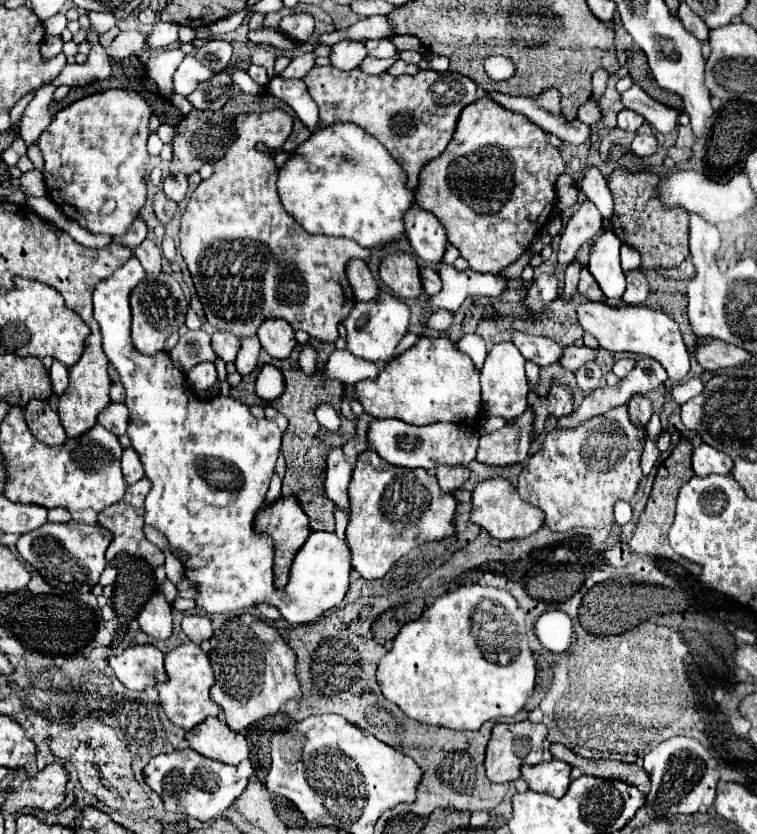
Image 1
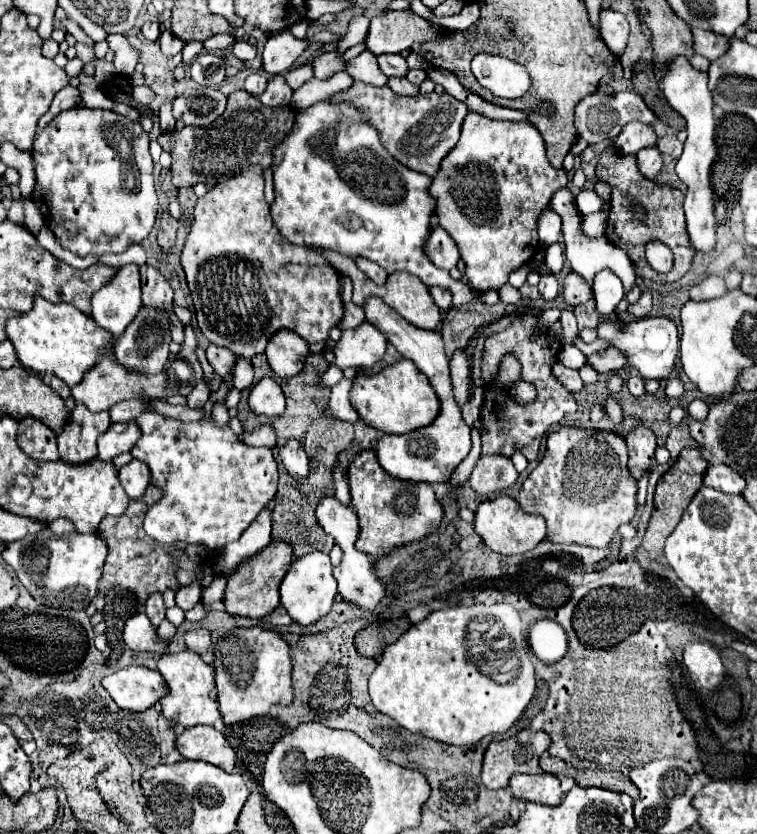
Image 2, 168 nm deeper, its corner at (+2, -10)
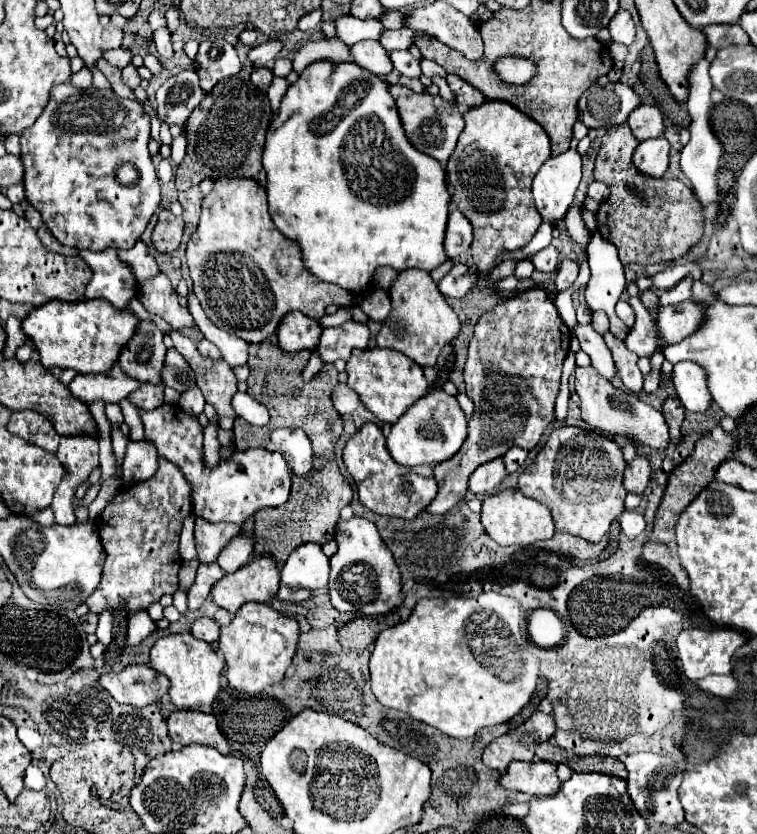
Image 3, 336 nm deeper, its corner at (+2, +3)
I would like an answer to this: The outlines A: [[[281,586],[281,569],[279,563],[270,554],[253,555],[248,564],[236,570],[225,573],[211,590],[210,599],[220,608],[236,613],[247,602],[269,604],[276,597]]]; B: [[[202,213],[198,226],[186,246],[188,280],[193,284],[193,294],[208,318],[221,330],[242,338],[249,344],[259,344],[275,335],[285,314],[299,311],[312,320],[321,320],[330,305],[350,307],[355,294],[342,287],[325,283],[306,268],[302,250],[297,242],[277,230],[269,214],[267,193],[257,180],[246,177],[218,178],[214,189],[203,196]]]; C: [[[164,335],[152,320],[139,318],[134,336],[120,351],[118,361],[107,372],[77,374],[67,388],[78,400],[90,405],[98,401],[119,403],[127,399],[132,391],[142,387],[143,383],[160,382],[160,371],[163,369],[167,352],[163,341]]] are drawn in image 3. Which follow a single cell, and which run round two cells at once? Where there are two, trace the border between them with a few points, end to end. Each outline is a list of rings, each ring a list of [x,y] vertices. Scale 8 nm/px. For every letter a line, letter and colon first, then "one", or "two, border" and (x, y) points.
A: one
B: one
C: two, border (117, 361), (119, 366), (129, 376), (143, 382)

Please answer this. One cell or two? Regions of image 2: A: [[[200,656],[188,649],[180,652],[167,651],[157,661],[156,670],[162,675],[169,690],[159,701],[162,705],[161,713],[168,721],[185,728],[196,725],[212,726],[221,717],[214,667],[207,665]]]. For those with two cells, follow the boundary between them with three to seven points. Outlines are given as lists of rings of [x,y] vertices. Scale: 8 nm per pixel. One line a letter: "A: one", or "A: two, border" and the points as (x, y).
A: one

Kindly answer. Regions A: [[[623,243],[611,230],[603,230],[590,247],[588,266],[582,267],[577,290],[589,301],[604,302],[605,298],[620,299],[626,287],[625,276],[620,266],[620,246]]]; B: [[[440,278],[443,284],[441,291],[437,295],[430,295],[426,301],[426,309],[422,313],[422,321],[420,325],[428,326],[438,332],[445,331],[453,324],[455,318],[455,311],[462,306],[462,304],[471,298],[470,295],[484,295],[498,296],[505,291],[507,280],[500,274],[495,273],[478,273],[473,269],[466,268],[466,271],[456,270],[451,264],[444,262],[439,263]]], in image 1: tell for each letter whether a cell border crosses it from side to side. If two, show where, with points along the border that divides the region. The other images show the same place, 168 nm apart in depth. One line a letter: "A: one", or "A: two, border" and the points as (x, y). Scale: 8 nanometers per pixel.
A: two, border (587, 267), (587, 270), (605, 297)
B: two, border (454, 312), (446, 308), (439, 308), (427, 319), (427, 325)

